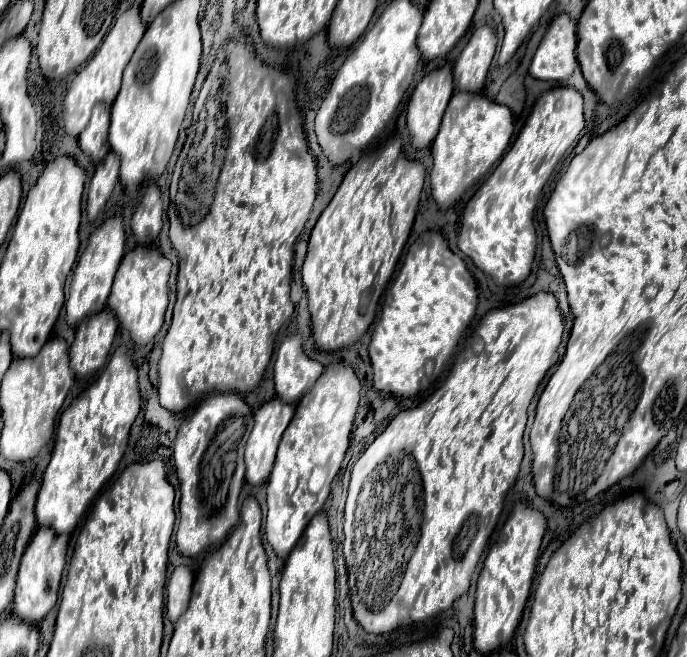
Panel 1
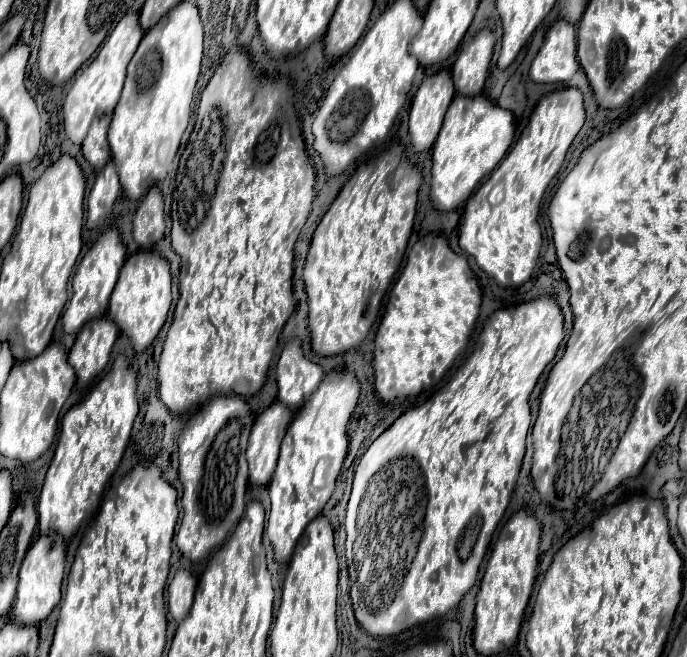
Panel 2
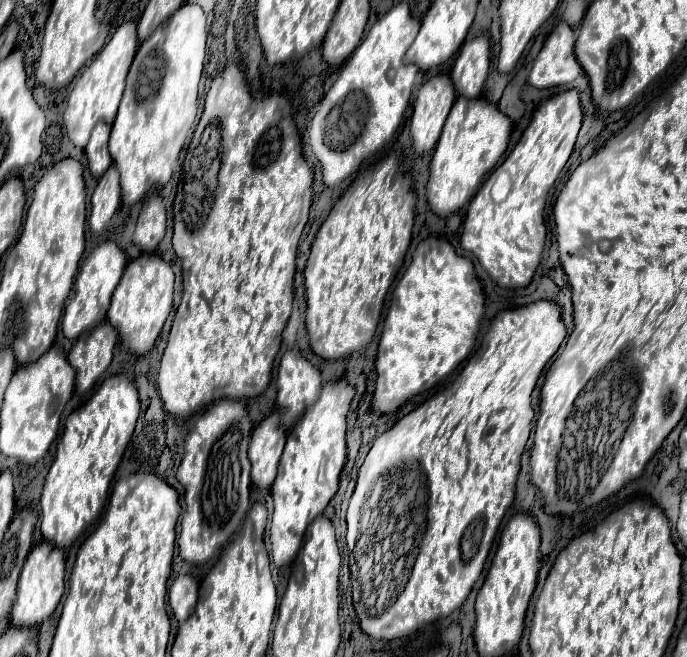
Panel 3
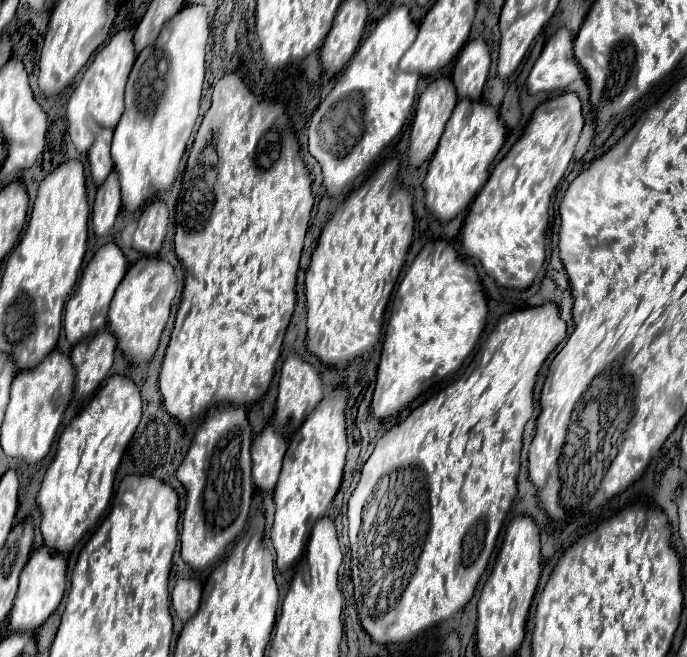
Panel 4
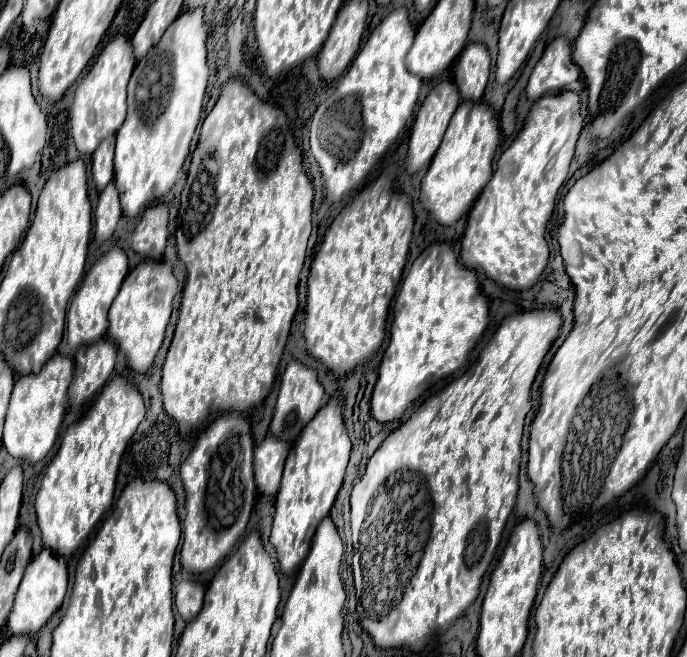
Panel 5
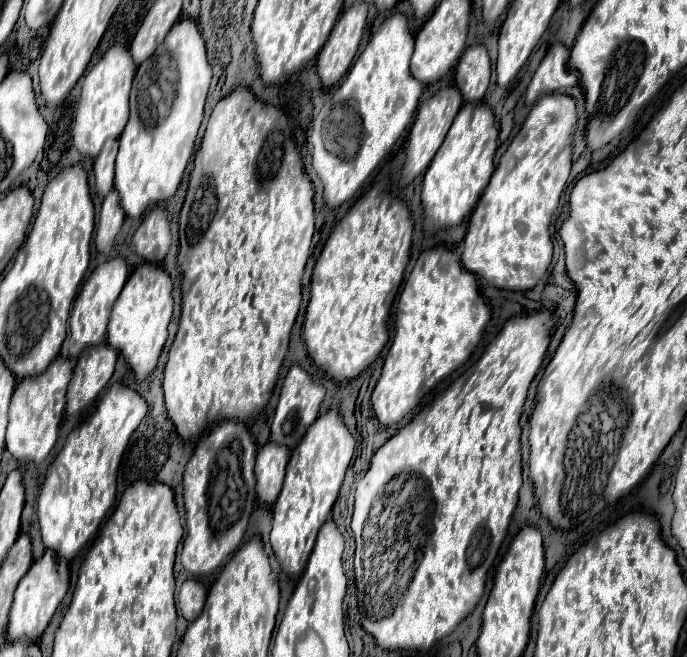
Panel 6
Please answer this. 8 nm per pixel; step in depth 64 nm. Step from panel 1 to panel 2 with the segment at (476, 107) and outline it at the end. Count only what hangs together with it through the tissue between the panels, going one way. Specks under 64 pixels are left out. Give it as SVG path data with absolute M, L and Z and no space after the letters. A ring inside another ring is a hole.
M454 96L442 130L432 146L432 182L430 198L436 210L458 208L478 182L488 176L494 166L504 158L514 138L514 116L510 110L500 108L486 96Z

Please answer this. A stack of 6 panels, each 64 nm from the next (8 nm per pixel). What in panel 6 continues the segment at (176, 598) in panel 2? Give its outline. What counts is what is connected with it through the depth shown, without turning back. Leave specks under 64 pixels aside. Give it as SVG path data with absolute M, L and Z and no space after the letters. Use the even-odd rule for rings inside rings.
M186 580L178 592L178 608L182 616L192 622L202 612L206 600L206 588L198 580Z

